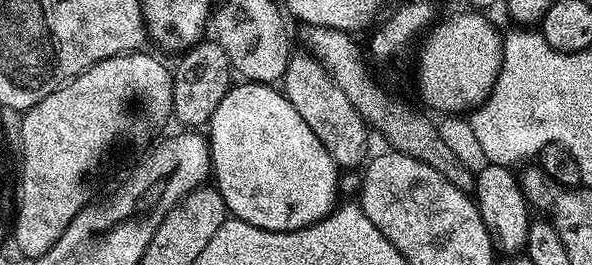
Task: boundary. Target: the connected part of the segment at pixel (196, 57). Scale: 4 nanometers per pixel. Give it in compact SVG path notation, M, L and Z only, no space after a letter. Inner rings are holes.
M211 39L201 40L183 54L172 75L172 112L180 127L204 127L211 122L218 103L234 84L234 70L226 59L226 51L218 47L218 43ZM233 77L233 78L232 78ZM201 125L201 126L200 126Z

